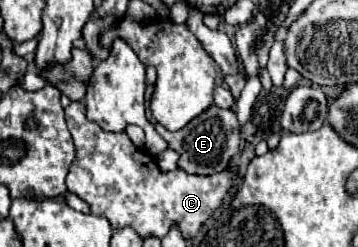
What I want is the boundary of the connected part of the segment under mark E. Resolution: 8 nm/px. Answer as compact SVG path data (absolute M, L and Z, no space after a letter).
M211 105L209 109L205 109L205 113L197 115L193 121L189 121L189 125L185 125L175 133L167 131L159 123L155 123L155 131L169 143L171 149L179 151L181 155L179 167L185 169L187 173L199 173L199 175L213 175L223 171L231 163L241 143L237 115L233 113L233 109L221 109L217 105Z

